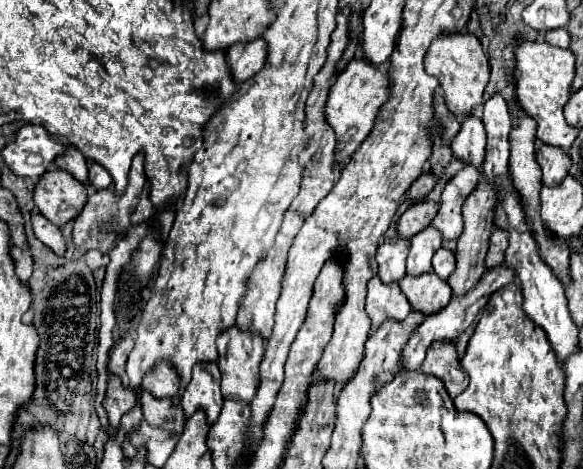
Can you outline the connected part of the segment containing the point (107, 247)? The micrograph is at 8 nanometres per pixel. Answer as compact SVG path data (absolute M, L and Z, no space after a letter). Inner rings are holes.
M135 155L133 163L131 163L131 173L129 173L129 185L125 189L123 195L115 195L115 189L111 187L111 175L107 175L105 167L99 167L99 163L95 161L87 161L89 165L89 177L91 183L99 189L93 195L89 195L87 205L83 207L83 211L79 213L79 217L75 219L73 225L73 243L79 249L91 251L91 249L99 249L101 253L109 253L111 249L115 249L115 245L127 237L129 229L131 229L131 213L137 207L141 189L147 181L145 173L143 173L143 155ZM107 187L107 189L105 189Z

